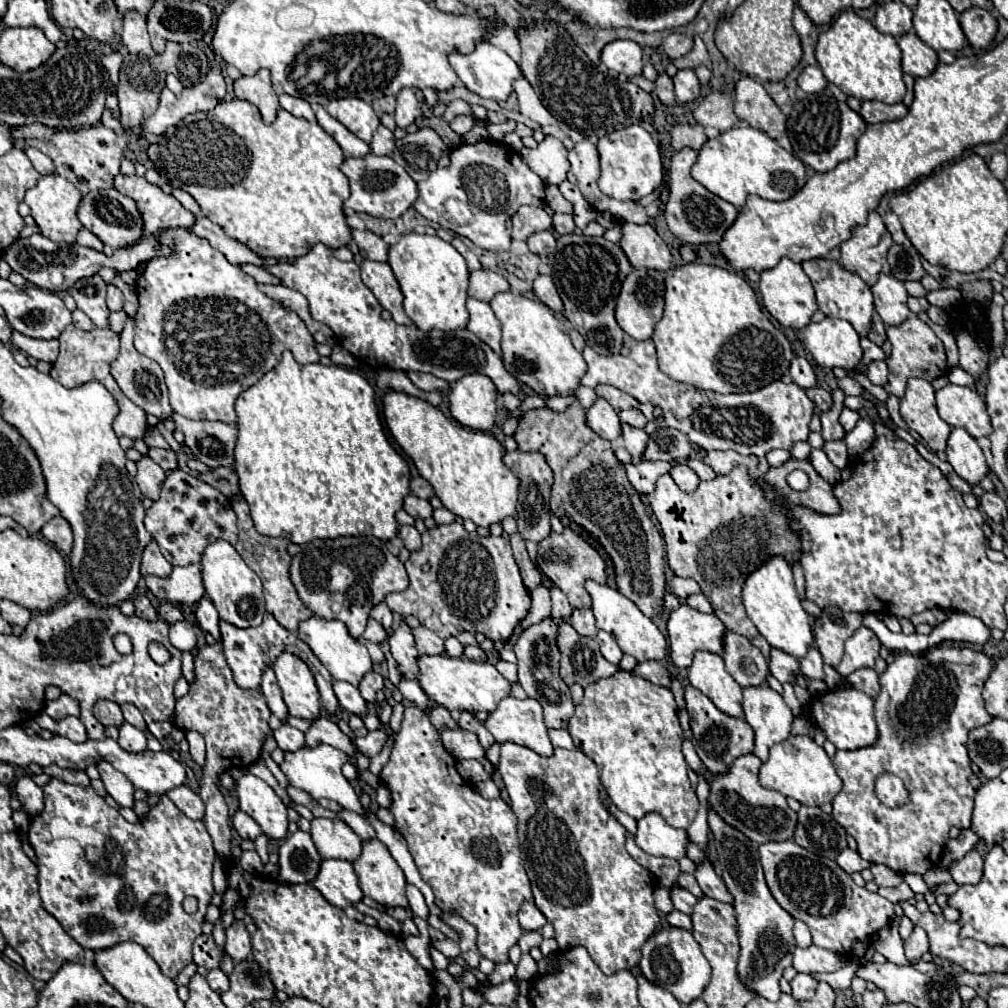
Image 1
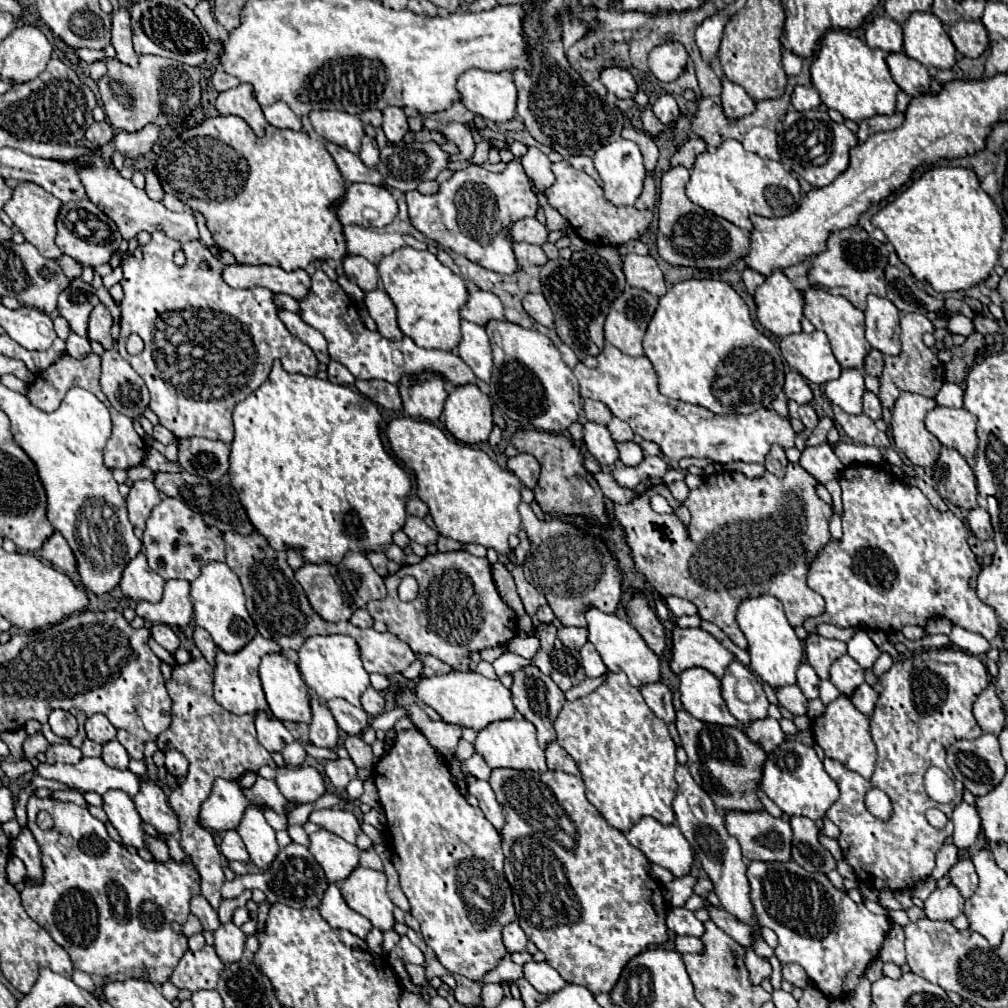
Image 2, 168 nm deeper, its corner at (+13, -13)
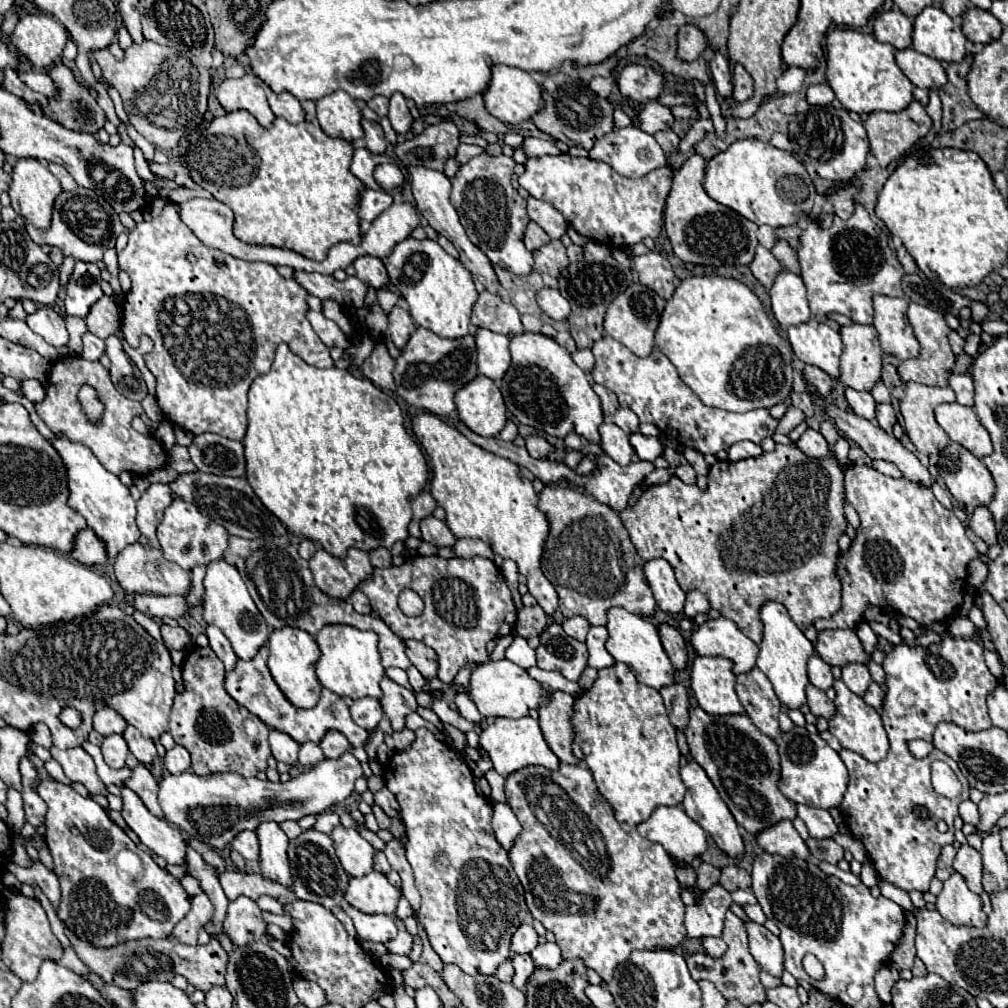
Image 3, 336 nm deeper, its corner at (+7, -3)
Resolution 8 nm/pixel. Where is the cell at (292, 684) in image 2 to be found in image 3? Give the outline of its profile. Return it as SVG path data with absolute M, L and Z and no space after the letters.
M283 626L281 630L273 630L269 636L269 670L273 674L273 680L277 682L277 686L283 690L283 694L299 708L311 708L317 704L319 694L321 694L321 682L315 674L315 664L321 656L319 652L319 644L317 640L301 630L301 628L291 628L291 626Z

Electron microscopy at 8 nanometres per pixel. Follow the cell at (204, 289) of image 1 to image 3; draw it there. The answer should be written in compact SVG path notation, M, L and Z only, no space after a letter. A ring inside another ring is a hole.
M165 202L161 214L155 216L153 220L149 220L149 222L143 220L143 222L137 222L137 224L135 224L135 228L129 232L129 242L127 242L127 246L119 252L119 268L125 270L125 272L129 274L129 278L131 278L131 282L133 282L133 286L131 286L131 290L127 292L125 302L123 302L123 318L121 318L123 336L125 336L125 340L127 340L127 344L129 344L131 348L137 348L137 346L139 346L141 336L149 336L149 338L153 340L155 346L153 346L153 350L151 350L149 354L143 356L143 360L145 360L147 368L151 370L151 374L155 376L155 398L157 398L157 404L159 404L159 408L163 410L163 416L165 416L169 422L181 426L181 428L187 430L187 432L193 432L193 434L215 432L215 434L225 436L225 438L229 438L229 440L241 440L241 438L245 436L245 432L247 432L247 392L249 392L249 386L251 386L251 382L253 382L257 376L267 374L267 372L271 370L271 364L273 364L273 358L275 358L275 350L277 350L277 346L279 346L281 342L289 344L291 350L293 350L299 358L303 358L307 364L311 364L311 366L317 366L317 368L331 368L331 366L333 366L333 360L331 360L331 356L327 354L327 346L325 346L325 344L319 340L319 336L313 332L313 328L311 328L311 324L309 324L309 320L307 320L307 316L305 316L307 310L309 310L309 306L307 306L307 296L309 296L307 290L305 290L299 282L283 278L283 276L277 272L277 268L271 266L271 264L263 264L263 262L243 262L243 260L239 260L239 258L235 258L235 256L229 256L229 254L225 254L225 252L221 252L221 250L213 250L213 248L203 246L203 244L199 242L199 238L183 224L183 220L181 220L181 216L179 216L179 204L175 204L175 202ZM187 254L195 254L195 256L197 256L197 262L191 264L191 262L187 260Z

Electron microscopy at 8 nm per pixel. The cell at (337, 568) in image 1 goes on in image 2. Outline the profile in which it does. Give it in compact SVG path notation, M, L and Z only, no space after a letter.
M347 552L339 564L305 562L295 572L295 580L305 590L305 596L309 598L309 604L313 606L313 610L327 622L349 620L353 612L359 608L365 608L369 600L383 600L387 596L383 578L375 572L369 558L361 552Z

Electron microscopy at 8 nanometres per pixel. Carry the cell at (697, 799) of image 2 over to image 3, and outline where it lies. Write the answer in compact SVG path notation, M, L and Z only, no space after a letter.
M689 762L689 764L685 764L681 768L681 780L687 786L687 794L685 794L685 800L683 800L683 810L691 818L695 818L695 822L699 822L711 834L711 838L717 842L717 846L723 852L727 852L729 856L741 856L743 854L743 838L741 838L739 826L733 820L731 812L727 810L725 802L721 800L719 792L715 790L715 786L711 784L711 780L707 778L705 770L697 762Z

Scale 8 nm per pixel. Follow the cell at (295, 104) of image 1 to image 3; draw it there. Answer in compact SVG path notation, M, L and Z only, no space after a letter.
M269 92L269 106L275 116L281 116L291 124L299 124L305 120L305 112L303 112L299 100L289 92L281 92L281 94Z

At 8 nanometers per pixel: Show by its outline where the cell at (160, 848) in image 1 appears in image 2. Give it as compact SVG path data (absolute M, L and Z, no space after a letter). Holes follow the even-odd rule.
M31 796L27 804L27 818L29 830L33 832L41 848L44 877L40 884L33 884L31 881L25 884L21 892L25 912L39 926L43 926L59 946L65 948L77 970L115 980L145 978L153 984L169 982L171 972L175 970L183 952L189 948L187 936L175 932L171 924L187 922L189 902L201 892L199 874L191 858L185 856L183 862L175 862L173 858L169 858L167 864L157 860L147 862L133 850L115 844L101 820L93 818L87 808L71 802L55 802L51 798L41 800ZM41 810L47 810L51 816L55 816L55 824L47 832L43 832L35 822Z

